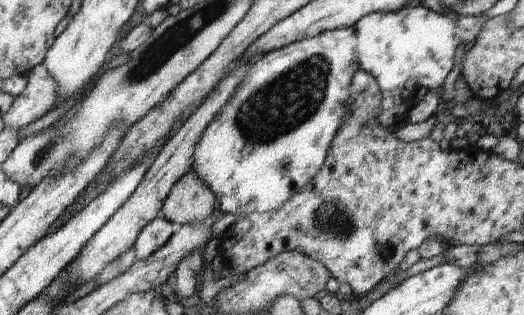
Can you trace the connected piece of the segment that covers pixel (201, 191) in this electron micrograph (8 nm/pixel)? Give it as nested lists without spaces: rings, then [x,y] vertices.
[[[187,172],[164,199],[161,216],[188,225],[208,222],[216,206],[215,194],[194,172]]]

